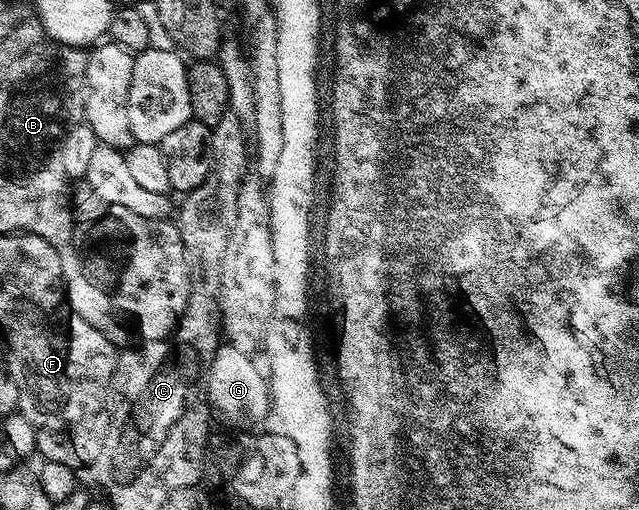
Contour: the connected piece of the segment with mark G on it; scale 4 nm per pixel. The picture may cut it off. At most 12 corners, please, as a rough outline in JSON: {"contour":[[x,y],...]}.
{"contour":[[219,344],[208,404],[226,425],[254,429],[272,413],[255,358]]}

